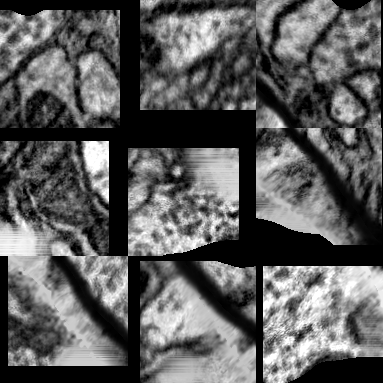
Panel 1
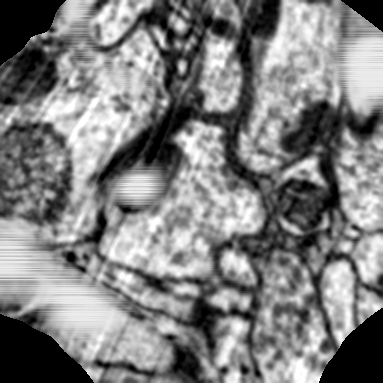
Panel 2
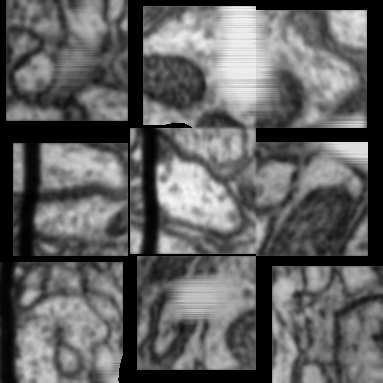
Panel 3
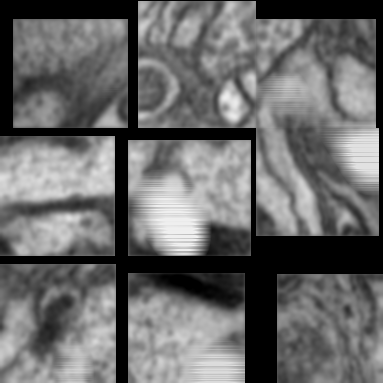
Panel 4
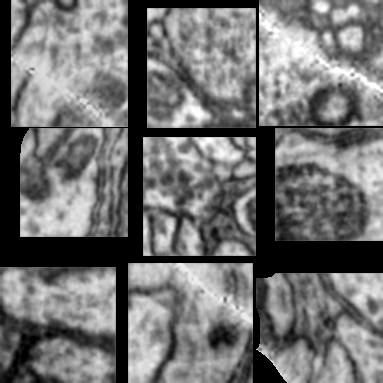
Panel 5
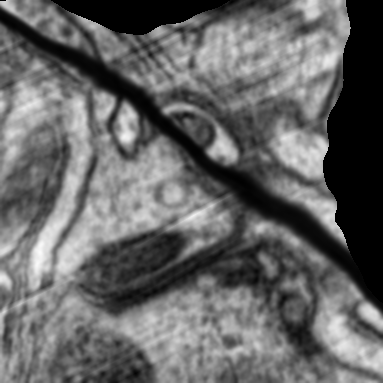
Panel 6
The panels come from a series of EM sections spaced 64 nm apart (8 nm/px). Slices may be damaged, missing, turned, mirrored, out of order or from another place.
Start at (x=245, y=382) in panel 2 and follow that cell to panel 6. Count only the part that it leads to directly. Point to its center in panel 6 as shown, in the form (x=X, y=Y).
(x=76, y=113)

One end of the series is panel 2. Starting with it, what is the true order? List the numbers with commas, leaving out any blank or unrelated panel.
2, 5, 6, 4, 1, 3

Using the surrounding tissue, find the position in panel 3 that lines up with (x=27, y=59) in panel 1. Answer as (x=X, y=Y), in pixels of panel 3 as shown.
(x=351, y=167)

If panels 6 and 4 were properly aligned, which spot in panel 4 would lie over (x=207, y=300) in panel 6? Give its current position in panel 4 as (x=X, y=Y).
(x=145, y=304)

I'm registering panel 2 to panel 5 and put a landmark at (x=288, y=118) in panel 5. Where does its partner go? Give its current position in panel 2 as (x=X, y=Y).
(x=78, y=60)

